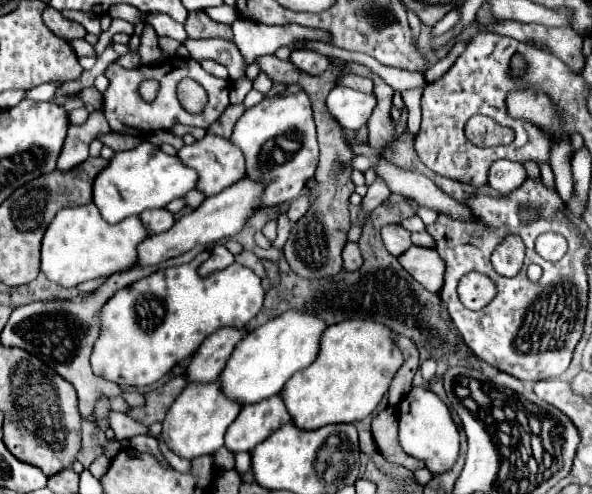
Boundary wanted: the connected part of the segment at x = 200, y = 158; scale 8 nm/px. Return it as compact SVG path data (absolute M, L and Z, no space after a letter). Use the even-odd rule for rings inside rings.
M206 135L204 139L196 141L194 145L182 147L182 149L178 151L178 159L180 159L186 167L196 169L196 173L198 173L196 191L200 191L204 197L216 195L216 193L224 191L226 187L230 187L232 183L240 181L240 179L246 175L242 151L238 151L234 145L230 145L228 139L220 139L220 137L210 137L210 135Z

